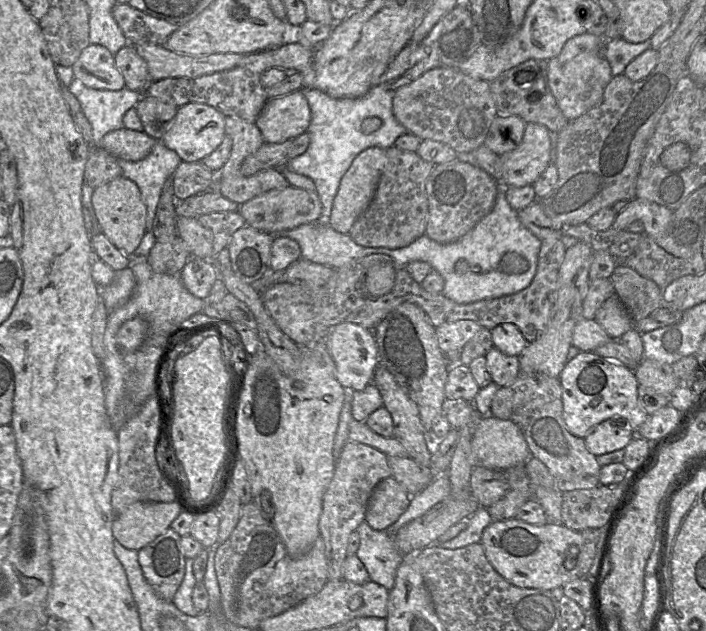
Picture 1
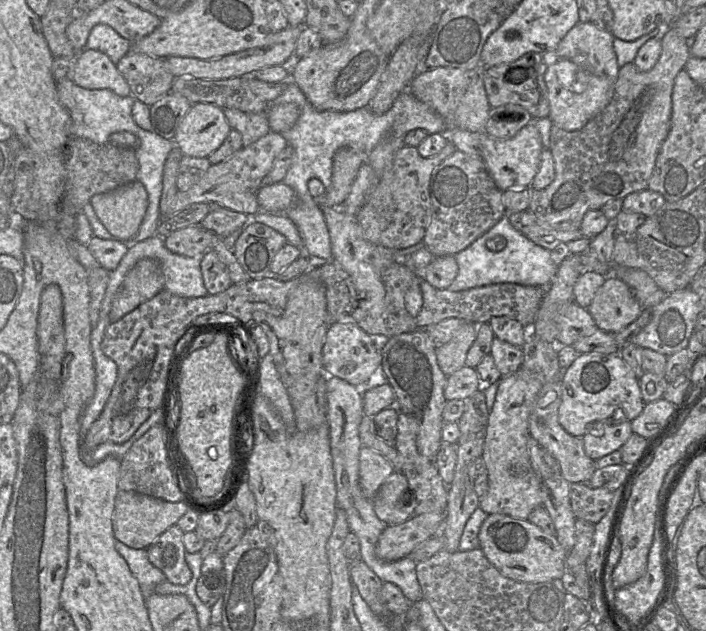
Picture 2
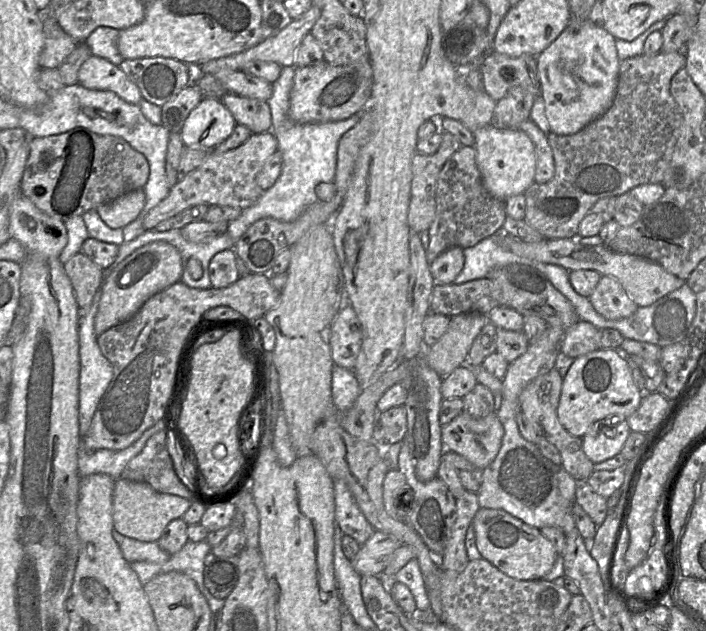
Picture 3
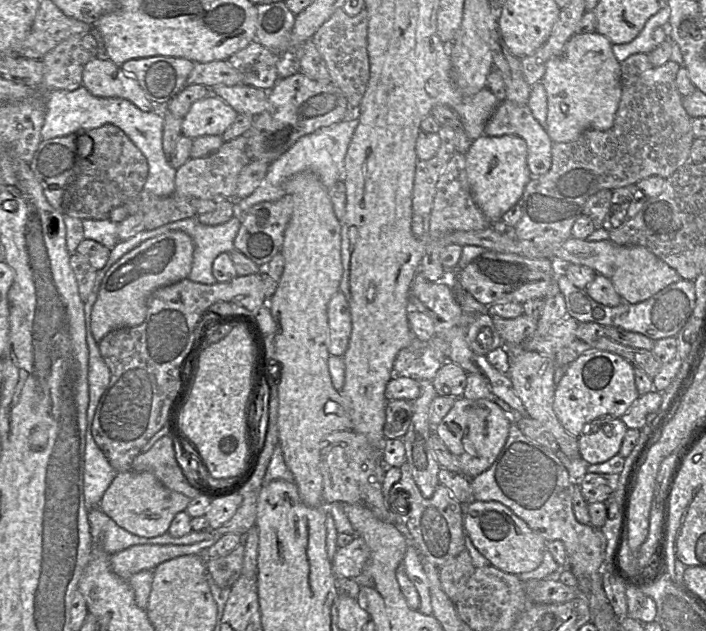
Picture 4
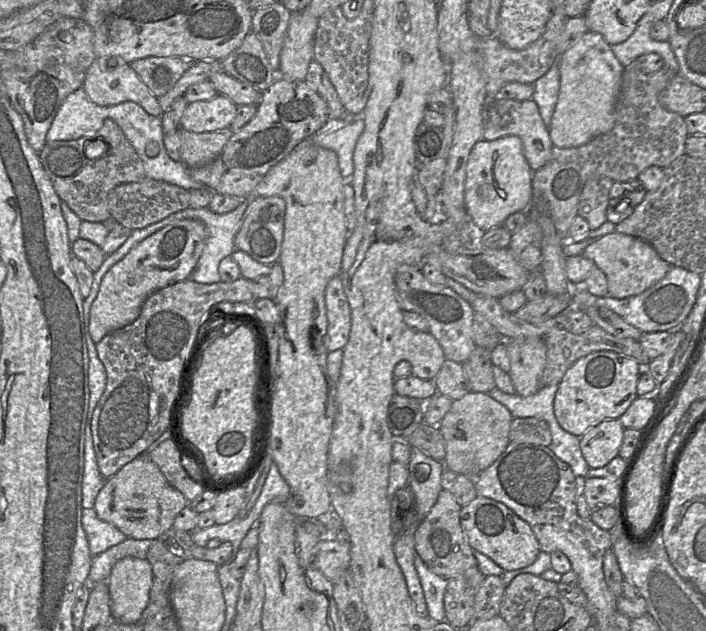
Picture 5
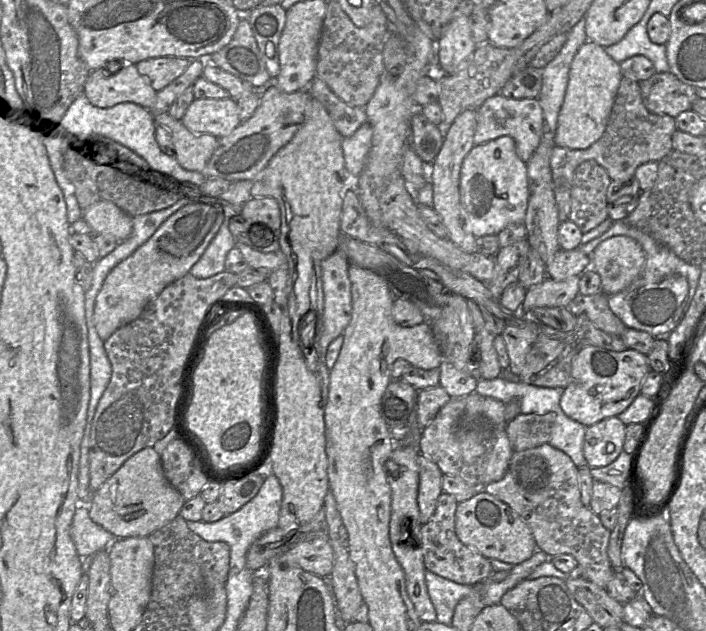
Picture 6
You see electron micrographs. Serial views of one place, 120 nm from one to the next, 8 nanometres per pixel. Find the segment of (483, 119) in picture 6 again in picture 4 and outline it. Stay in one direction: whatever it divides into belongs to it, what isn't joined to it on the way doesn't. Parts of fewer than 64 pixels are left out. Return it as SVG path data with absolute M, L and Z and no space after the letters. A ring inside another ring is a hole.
M510 100L500 102L486 123L484 134L521 137L527 144L527 164L532 177L549 171L553 142L533 116L528 104L517 104Z

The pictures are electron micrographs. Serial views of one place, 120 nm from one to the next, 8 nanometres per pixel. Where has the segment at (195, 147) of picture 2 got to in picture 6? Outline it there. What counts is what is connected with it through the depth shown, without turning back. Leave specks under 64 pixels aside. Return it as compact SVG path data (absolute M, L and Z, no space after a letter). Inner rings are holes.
M232 97L194 99L181 119L190 131L217 138L229 135L240 123L240 108Z

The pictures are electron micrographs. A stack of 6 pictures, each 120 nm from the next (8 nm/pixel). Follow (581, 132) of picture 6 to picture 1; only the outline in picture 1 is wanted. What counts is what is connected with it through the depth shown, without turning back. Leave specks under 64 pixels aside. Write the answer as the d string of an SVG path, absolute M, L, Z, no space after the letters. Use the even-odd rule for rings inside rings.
M585 32L570 38L561 52L548 60L548 84L563 115L574 120L598 105L606 85L613 75L609 61L603 55L603 37Z

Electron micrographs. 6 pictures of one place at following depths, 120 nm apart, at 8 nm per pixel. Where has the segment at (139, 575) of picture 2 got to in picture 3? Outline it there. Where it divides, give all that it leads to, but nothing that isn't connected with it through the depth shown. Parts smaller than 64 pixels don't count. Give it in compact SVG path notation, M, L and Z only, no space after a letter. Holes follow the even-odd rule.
M115 529L112 530L112 535L118 544L123 557L129 563L138 561L164 563L171 557L171 554L162 550L157 542L141 542L123 536Z

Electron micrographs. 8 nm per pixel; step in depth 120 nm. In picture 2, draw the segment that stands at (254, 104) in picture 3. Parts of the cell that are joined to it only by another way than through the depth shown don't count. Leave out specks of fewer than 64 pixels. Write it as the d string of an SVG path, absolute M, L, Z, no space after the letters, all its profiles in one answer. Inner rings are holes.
M224 108L223 111L231 129L235 129L241 134L244 147L270 131L266 111L248 113L232 108Z

